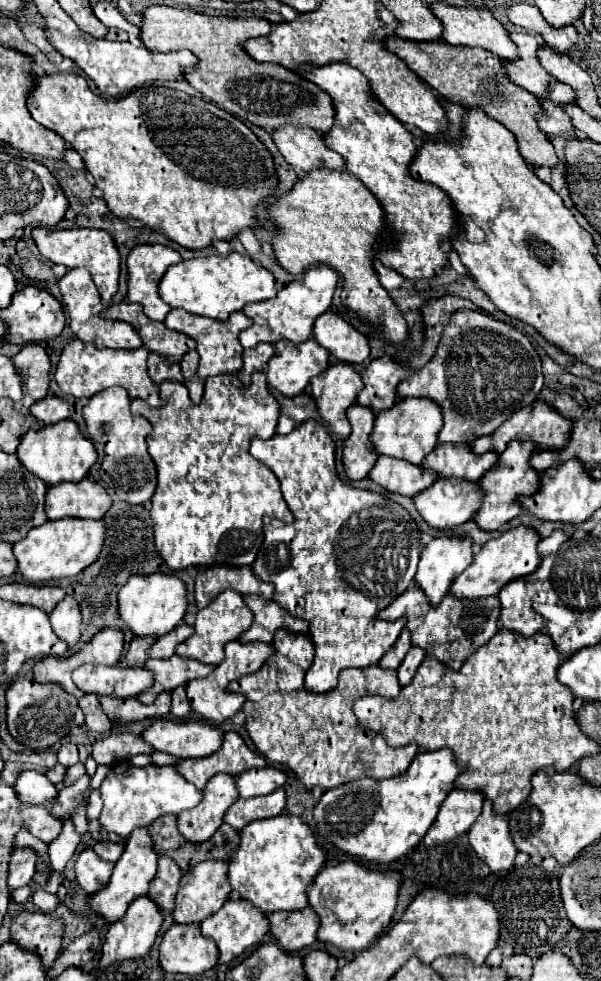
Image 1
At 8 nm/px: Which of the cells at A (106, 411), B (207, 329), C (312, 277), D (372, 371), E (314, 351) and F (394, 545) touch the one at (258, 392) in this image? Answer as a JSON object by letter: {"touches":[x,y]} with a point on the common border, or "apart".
{"A":{"touches":[147,447]},"B":{"touches":[221,374]},"C":"apart","D":"apart","E":{"touches":[266,379]},"F":{"touches":[280,490]}}

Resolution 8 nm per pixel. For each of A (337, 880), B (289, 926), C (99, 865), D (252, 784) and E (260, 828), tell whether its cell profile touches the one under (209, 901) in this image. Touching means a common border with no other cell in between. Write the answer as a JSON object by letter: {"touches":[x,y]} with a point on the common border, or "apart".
{"A":"apart","B":"apart","C":"apart","D":"apart","E":{"touches":[227,874]}}

